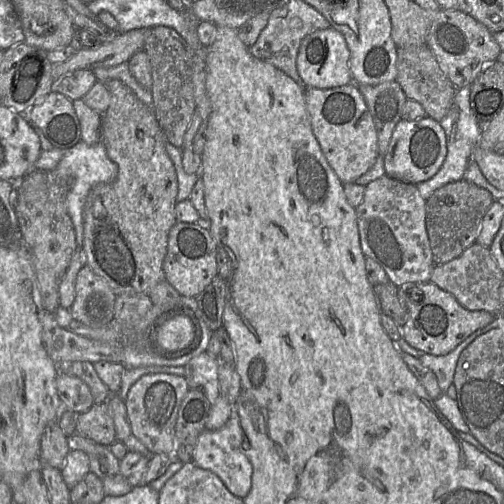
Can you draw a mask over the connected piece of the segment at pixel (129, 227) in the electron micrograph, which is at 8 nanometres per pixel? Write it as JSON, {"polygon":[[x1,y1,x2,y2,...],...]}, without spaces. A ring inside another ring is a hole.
{"polygon":[[120,80,105,83,111,103,102,115,101,142,108,157,117,164,118,175,109,184,98,184,89,192,84,207,84,241,86,265,102,277,115,295,149,294,160,282,166,280,163,262,167,253,168,235,176,223,175,206,178,193,177,174,168,156,167,141,157,121,153,107,147,106]]}

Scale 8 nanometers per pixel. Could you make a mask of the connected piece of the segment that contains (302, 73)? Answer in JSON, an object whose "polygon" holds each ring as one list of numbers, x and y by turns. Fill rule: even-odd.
{"polygon":[[333,27,316,30,304,37,298,50,296,68,304,88,328,89,353,82,347,43,344,36]]}

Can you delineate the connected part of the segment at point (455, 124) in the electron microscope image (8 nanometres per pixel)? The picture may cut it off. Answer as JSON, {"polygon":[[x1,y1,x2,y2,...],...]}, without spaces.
{"polygon":[[471,85,457,89,451,108,439,122,446,136,447,154,440,169,432,178,416,184,418,192,424,200,427,200,436,189,443,185,464,179,465,170,472,158,474,147,478,145,482,129,470,108,470,91]]}

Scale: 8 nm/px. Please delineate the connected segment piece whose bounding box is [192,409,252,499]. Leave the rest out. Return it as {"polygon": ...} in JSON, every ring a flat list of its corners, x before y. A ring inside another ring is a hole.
{"polygon":[[233,409,229,420,217,430,204,429,198,436,192,461,200,468,215,473,226,488,235,496,244,499,249,493,252,483,252,465,245,453,244,432,240,418]]}

